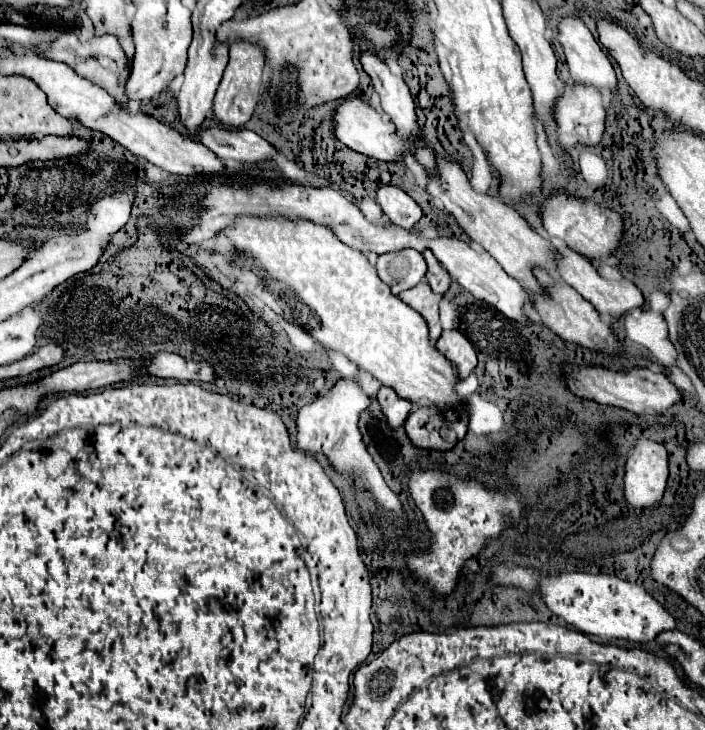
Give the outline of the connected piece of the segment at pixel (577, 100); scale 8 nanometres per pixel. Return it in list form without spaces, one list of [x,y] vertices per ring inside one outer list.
[[[570,84],[570,88],[556,98],[552,108],[560,134],[572,134],[586,146],[600,142],[606,118],[600,90],[594,86]]]

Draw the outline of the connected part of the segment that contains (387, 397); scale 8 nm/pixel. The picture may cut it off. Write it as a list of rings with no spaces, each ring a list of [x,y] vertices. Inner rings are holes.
[[[382,386],[382,388],[378,390],[378,402],[380,402],[382,412],[384,412],[384,416],[388,418],[388,424],[390,424],[392,428],[402,426],[402,424],[406,422],[408,414],[410,414],[410,410],[414,408],[412,402],[400,398],[400,396],[398,396],[392,388],[388,388],[388,386]]]

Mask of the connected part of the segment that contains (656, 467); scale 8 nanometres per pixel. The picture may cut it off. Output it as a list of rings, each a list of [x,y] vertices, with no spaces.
[[[638,438],[626,460],[626,500],[634,508],[656,504],[668,480],[666,448],[654,440]]]

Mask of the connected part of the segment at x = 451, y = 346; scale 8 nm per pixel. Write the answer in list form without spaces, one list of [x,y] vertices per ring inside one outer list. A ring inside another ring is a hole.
[[[444,330],[436,342],[436,350],[454,364],[458,382],[462,382],[476,368],[476,352],[458,330]]]

